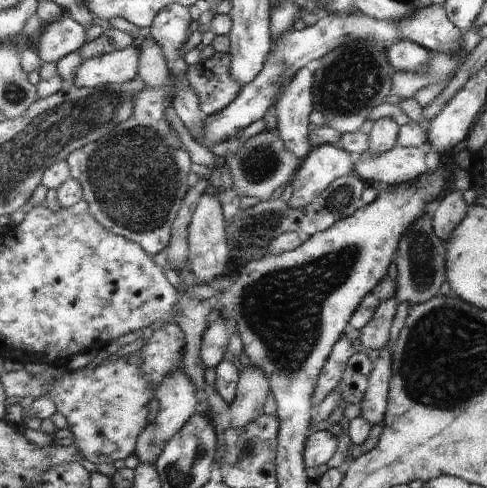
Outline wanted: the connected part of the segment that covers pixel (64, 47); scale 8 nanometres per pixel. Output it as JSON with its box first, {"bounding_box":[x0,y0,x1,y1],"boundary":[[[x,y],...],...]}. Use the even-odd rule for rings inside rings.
{"bounding_box":[34,16,87,63],"boundary":[[[69,16],[45,24],[34,44],[42,63],[56,63],[81,50],[85,42],[87,29]]]}

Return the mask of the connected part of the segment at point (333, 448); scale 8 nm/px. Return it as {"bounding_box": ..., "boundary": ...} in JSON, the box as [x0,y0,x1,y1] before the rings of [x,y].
{"bounding_box":[304,431,339,468],"boundary":[[[329,431],[312,432],[305,442],[304,461],[307,468],[327,464],[337,453],[339,438]]]}

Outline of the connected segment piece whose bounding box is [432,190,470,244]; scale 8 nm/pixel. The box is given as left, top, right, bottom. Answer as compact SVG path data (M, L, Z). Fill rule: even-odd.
M455 190L445 195L432 213L435 232L445 244L453 236L457 226L468 216L470 206L465 202L462 193L461 190Z

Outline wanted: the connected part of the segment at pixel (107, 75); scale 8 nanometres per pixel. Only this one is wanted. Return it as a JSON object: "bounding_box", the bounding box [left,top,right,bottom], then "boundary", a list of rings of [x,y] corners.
{"bounding_box":[75,46,140,88],"boundary":[[[131,46],[105,56],[84,59],[75,76],[75,86],[97,88],[140,78],[140,50]]]}

